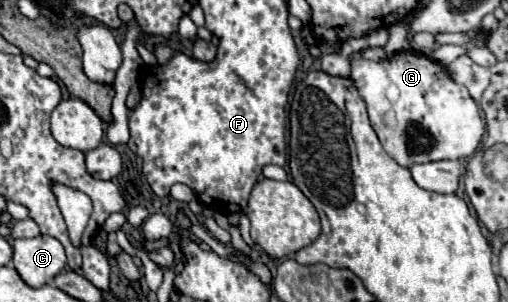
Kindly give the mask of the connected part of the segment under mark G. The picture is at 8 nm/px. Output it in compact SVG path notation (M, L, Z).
M409 50L399 52L381 62L355 58L351 64L351 80L359 90L359 96L367 104L371 126L377 132L383 148L399 166L409 168L411 164L469 158L479 148L481 138L485 134L485 122L481 118L481 112L475 100L469 96L467 88L463 84L457 84L449 76L449 72L441 68L435 60L427 56L419 56L417 52L409 52Z

